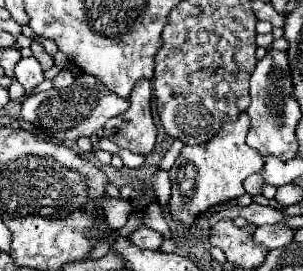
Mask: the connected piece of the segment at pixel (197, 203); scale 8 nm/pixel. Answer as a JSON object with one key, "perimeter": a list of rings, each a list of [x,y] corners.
{"perimeter":[[[241,112],[239,118],[225,120],[221,124],[221,132],[217,132],[205,144],[183,146],[181,154],[177,156],[175,164],[169,170],[171,178],[169,210],[177,222],[181,222],[183,226],[191,226],[195,216],[205,212],[207,208],[245,194],[243,180],[249,174],[259,172],[263,164],[263,156],[245,144],[247,130],[249,130],[249,116],[247,112]]]}

